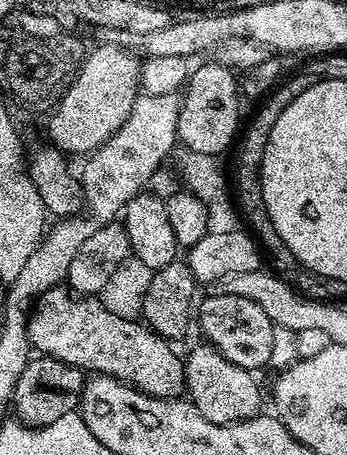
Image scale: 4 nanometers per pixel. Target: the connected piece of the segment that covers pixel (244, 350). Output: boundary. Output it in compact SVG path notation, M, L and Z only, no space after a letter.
M232 294L206 296L197 306L197 326L203 329L207 337L204 339L233 364L252 372L259 372L262 366L268 365L275 323L269 320L269 316L265 316L263 309L253 304L253 300Z

